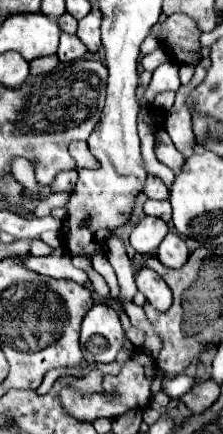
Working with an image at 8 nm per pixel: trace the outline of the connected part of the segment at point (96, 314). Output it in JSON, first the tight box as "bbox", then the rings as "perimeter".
{"bbox":[81,304,125,364],"perimeter":[[[95,304],[81,324],[83,358],[105,364],[115,362],[123,342],[125,332],[117,312],[107,304]]]}

